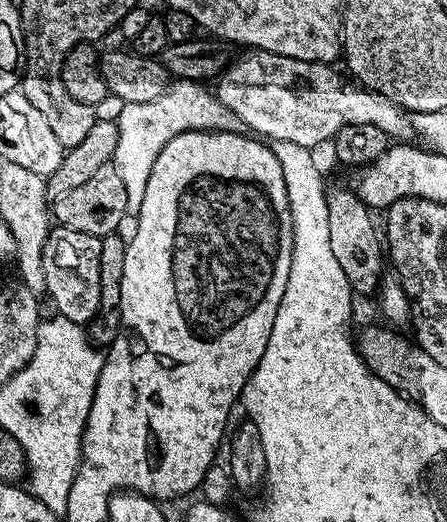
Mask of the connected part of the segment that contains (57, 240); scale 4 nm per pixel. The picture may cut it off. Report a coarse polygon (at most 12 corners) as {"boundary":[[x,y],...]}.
{"boundary":[[52,225],[54,313],[86,327],[101,304],[101,241]]}

